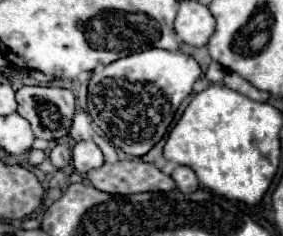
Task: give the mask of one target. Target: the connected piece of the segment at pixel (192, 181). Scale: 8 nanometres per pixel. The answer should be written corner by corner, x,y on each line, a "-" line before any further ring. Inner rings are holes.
185,165
175,167
175,171
171,173
171,177
173,177
173,181
175,181
175,185
177,185
179,191
193,193
193,191
199,189
199,179
197,179
195,171
189,169
189,167
185,167

